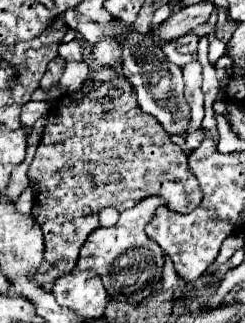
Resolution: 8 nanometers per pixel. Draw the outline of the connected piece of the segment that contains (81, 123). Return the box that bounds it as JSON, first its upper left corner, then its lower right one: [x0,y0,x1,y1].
[29,65,203,287]

